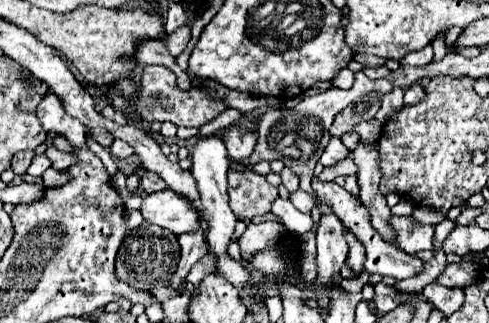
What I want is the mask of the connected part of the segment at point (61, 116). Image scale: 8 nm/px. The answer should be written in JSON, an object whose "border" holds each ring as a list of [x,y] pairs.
{"border":[[[48,93],[48,97],[44,97],[44,101],[38,105],[38,119],[48,133],[66,135],[68,141],[76,147],[86,145],[86,127],[80,125],[80,121],[74,117],[68,117],[60,97],[54,93]]]}

